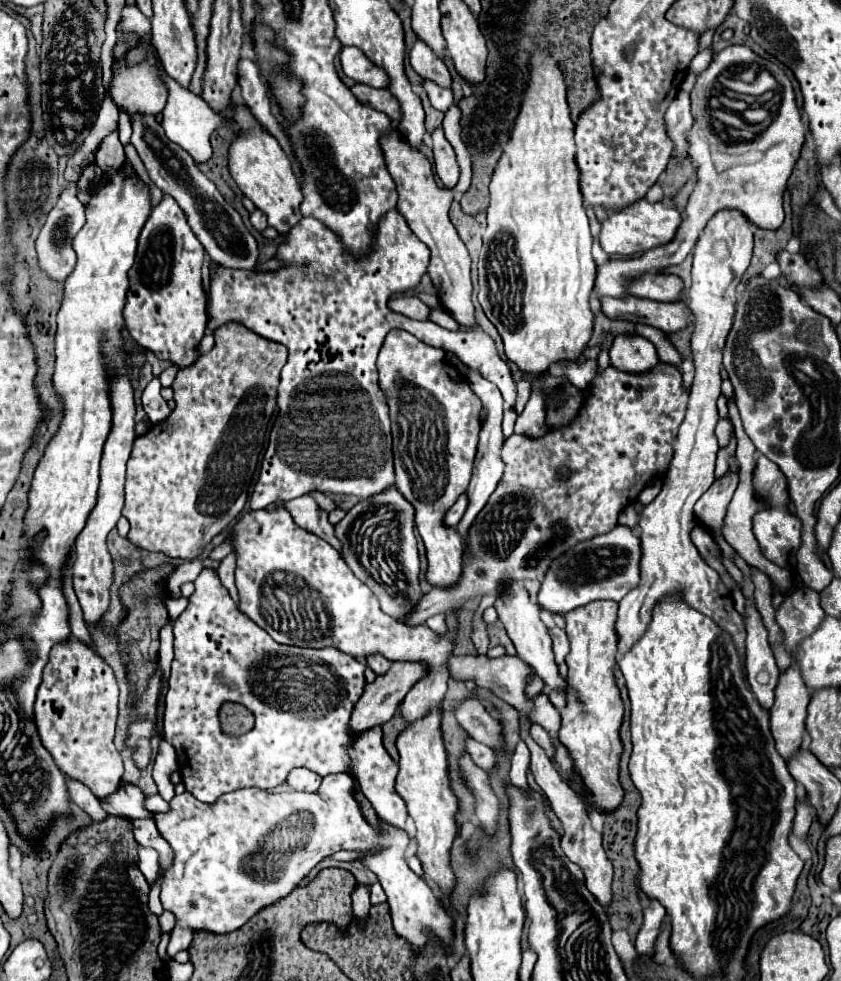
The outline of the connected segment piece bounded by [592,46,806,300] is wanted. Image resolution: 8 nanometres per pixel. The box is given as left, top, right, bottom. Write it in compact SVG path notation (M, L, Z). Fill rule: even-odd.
M728 46L722 52L714 56L710 66L698 76L696 86L690 94L692 100L692 116L694 116L694 128L690 132L690 158L696 162L698 168L698 182L694 192L690 194L684 220L674 236L674 240L662 248L650 250L640 258L632 260L606 260L604 264L598 266L596 282L594 282L594 298L602 300L606 296L616 296L616 298L626 298L628 296L628 282L634 282L636 278L642 278L648 272L660 272L666 266L680 264L694 248L698 234L706 226L706 222L712 218L722 208L736 208L740 210L754 226L766 228L766 230L776 230L782 220L784 220L784 210L782 210L782 192L786 188L786 180L794 168L794 162L800 154L800 148L806 138L806 126L802 124L802 114L796 108L794 100L794 88L788 76L774 66L772 62L756 56L748 46ZM734 64L758 64L764 66L782 86L782 100L778 114L772 118L768 128L764 128L754 140L744 142L744 140L734 140L734 142L724 142L716 130L712 128L712 116L708 108L710 100L710 90L714 88L714 82L722 72L726 72Z

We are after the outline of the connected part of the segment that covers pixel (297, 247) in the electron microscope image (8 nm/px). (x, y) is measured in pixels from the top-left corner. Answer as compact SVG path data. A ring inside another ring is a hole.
M390 210L378 222L378 240L370 258L358 260L348 258L332 230L328 230L316 218L302 218L278 246L276 256L282 266L268 272L230 270L218 268L210 282L210 304L208 304L208 328L214 330L224 322L238 320L248 330L276 340L288 348L288 362L282 368L282 380L278 388L278 418L270 432L268 450L264 454L260 478L250 496L250 508L260 510L272 502L288 502L306 492L332 492L332 494L354 494L358 498L370 498L388 486L394 486L392 468L392 436L386 398L378 386L376 356L392 328L402 328L414 334L418 340L454 352L468 368L480 372L486 380L494 382L504 398L504 410L516 406L516 380L506 360L500 358L494 340L484 330L446 330L434 322L418 322L398 312L388 310L388 298L394 292L406 292L420 284L428 270L430 250L412 234L410 226L398 214Z

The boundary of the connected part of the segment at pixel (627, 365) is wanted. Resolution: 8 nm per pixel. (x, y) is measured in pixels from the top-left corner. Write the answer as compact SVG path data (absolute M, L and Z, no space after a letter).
M618 334L610 348L610 364L624 372L642 372L658 364L652 342L640 334Z

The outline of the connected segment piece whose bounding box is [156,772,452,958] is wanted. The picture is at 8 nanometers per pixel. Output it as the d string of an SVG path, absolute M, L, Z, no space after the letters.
M344 772L344 774L328 774L328 776L324 776L324 778L322 778L322 784L320 784L320 790L316 790L316 792L312 792L312 794L308 794L308 792L278 792L278 794L276 794L276 792L266 792L266 790L258 790L258 788L244 788L244 790L236 790L236 792L228 792L228 794L220 796L216 804L204 804L204 802L196 800L190 792L182 792L182 794L176 794L176 796L172 798L172 802L170 802L170 812L166 812L166 814L156 814L156 826L158 826L160 834L170 842L170 846L172 846L172 850L174 850L174 862L172 862L172 868L170 868L170 870L166 872L166 876L164 876L162 892L160 892L160 900L162 900L164 908L166 908L166 910L172 910L172 912L176 914L176 926L174 926L174 930L172 930L172 938L170 938L170 944L168 944L168 950L166 950L168 958L174 958L180 950L186 950L186 948L190 946L192 934L194 934L196 930L208 930L208 932L214 932L214 934L226 934L226 932L238 930L238 928L240 928L242 924L246 924L260 908L264 908L264 906L268 906L268 904L272 904L272 902L276 902L276 900L280 900L280 898L284 898L286 894L290 894L292 888L296 888L296 886L300 884L300 880L302 880L320 860L324 860L326 856L330 856L330 854L334 854L334 852L338 852L338 850L350 850L350 852L362 854L360 862L378 876L378 880L380 880L380 884L382 884L382 888L384 888L384 892L386 892L386 896L388 896L394 930L396 930L400 936L404 936L408 942L412 942L412 944L414 944L414 950L422 948L422 946L428 942L430 936L438 936L438 938L442 940L442 944L446 946L446 950L450 950L450 944L448 944L448 940L450 940L450 936L452 936L452 920L450 920L450 916L448 916L446 910L440 906L440 902L436 900L436 896L434 896L434 892L430 890L430 886L428 886L418 874L414 874L414 872L408 868L406 860L404 860L404 848L406 848L406 844L408 844L408 834L406 834L402 828L392 826L392 824L388 824L388 822L384 822L384 820L378 820L378 826L372 826L372 824L364 818L362 806L360 806L360 802L356 800L356 780L354 780L350 774L346 774L346 772Z

